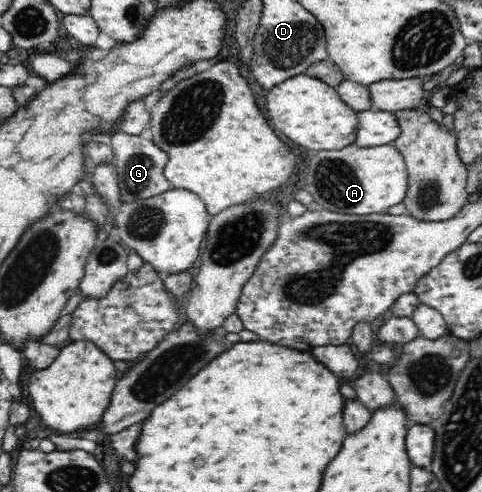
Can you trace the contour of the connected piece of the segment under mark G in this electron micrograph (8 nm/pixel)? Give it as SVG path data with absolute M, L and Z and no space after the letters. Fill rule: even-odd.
M116 133L111 138L111 145L118 173L118 189L120 189L118 203L152 198L170 188L170 183L163 173L163 168L168 163L168 156L154 144L152 139L146 140L140 135Z

